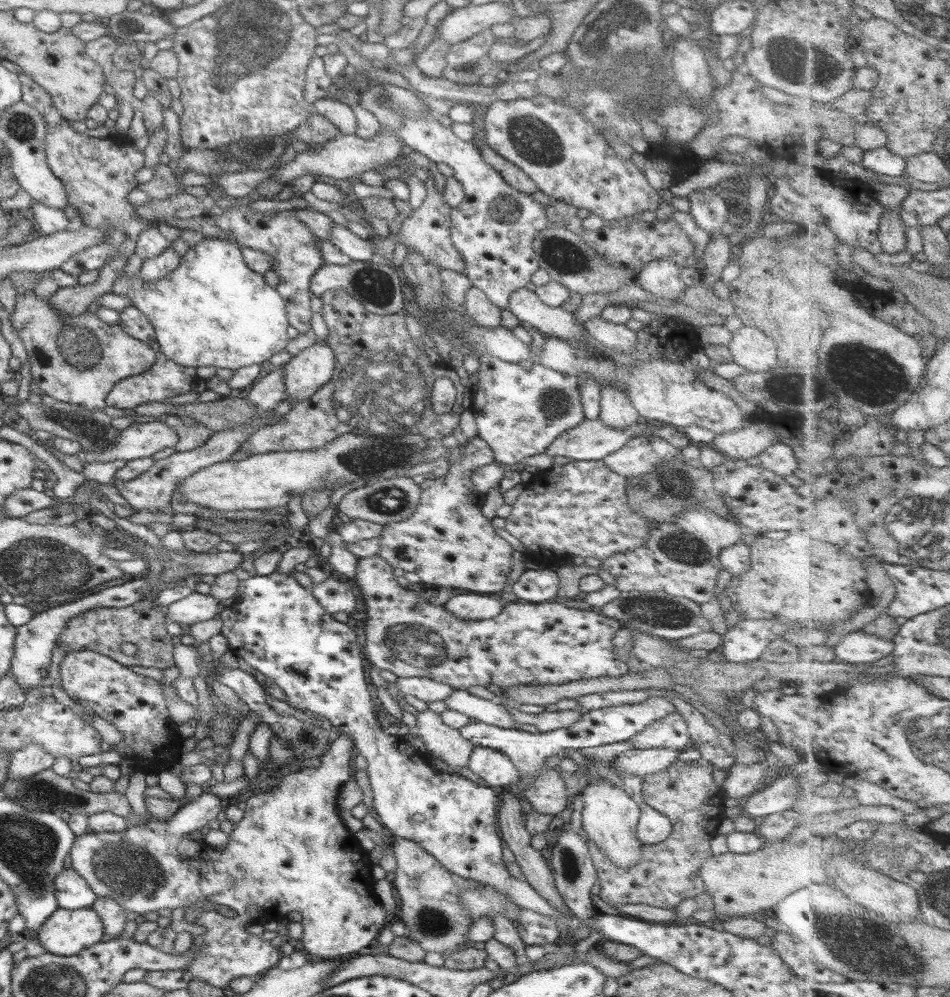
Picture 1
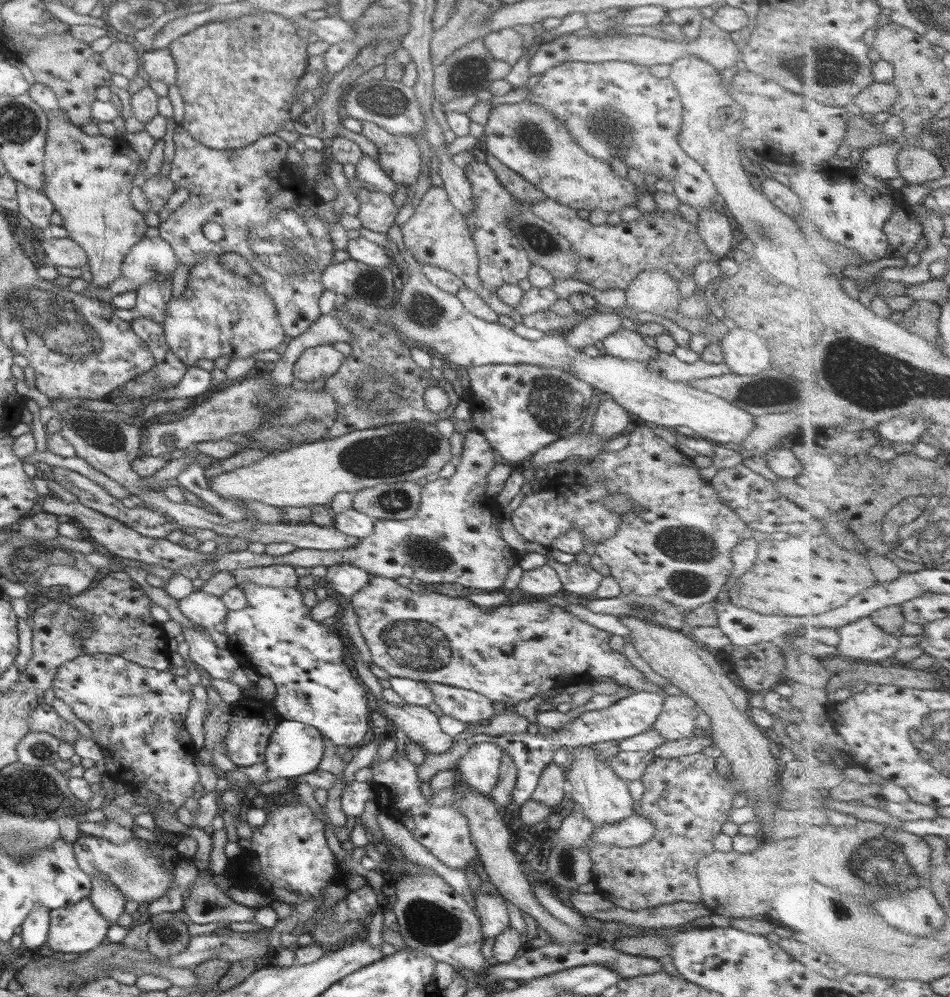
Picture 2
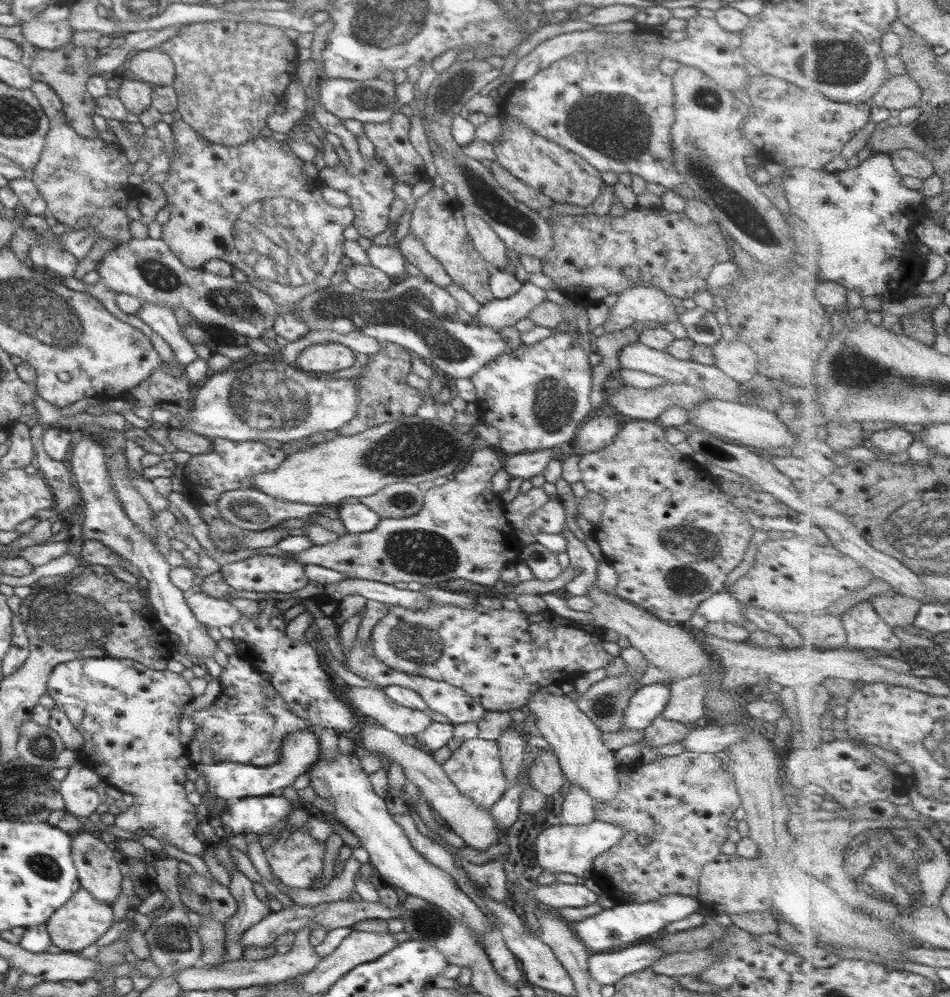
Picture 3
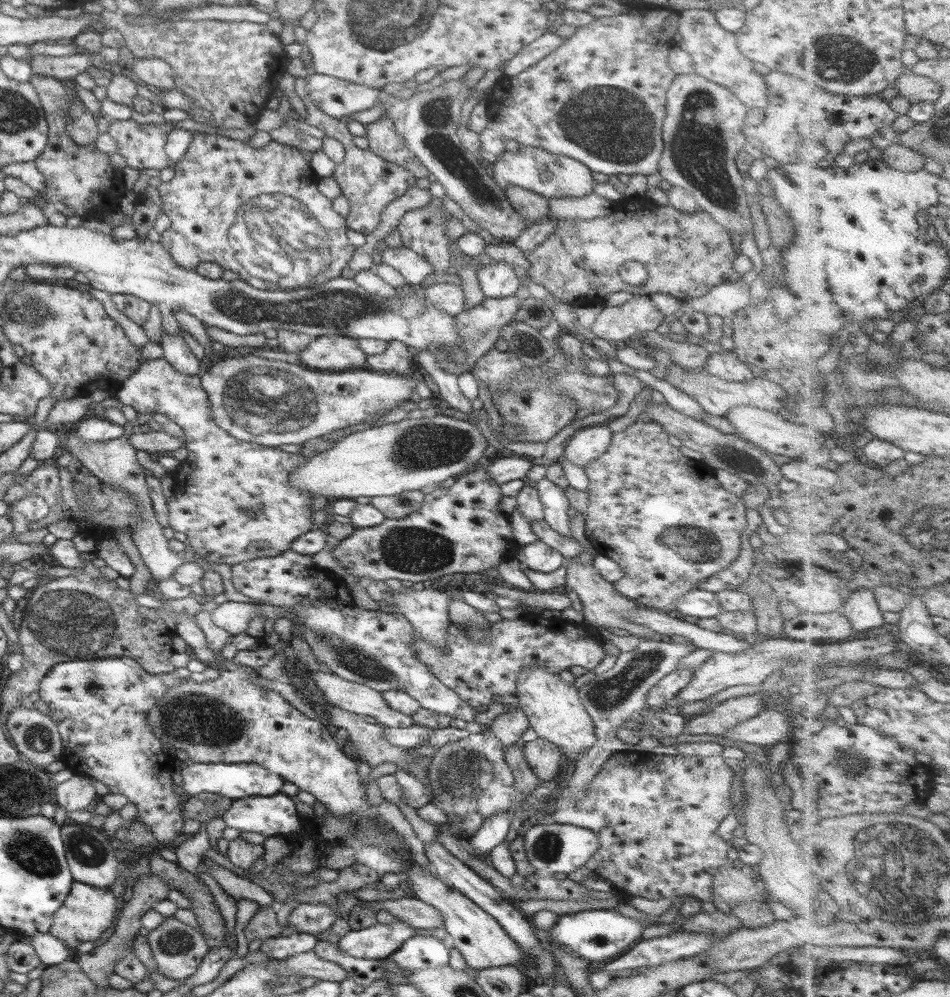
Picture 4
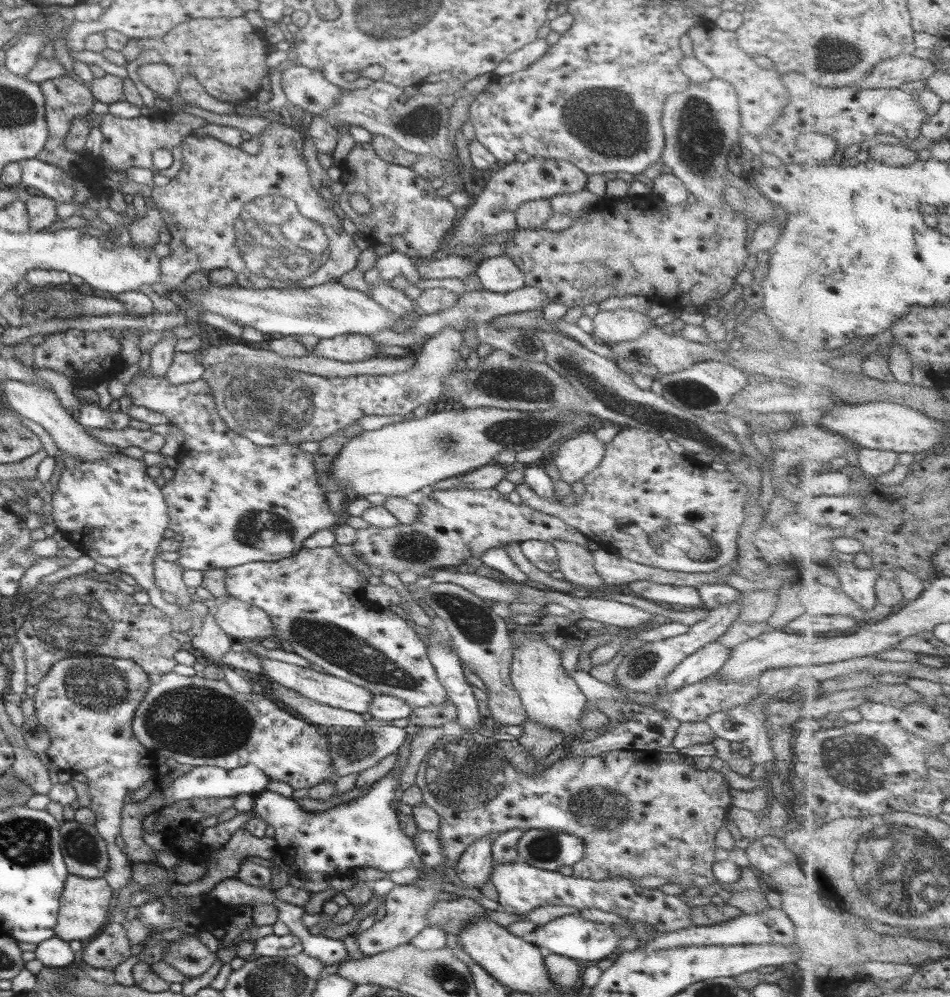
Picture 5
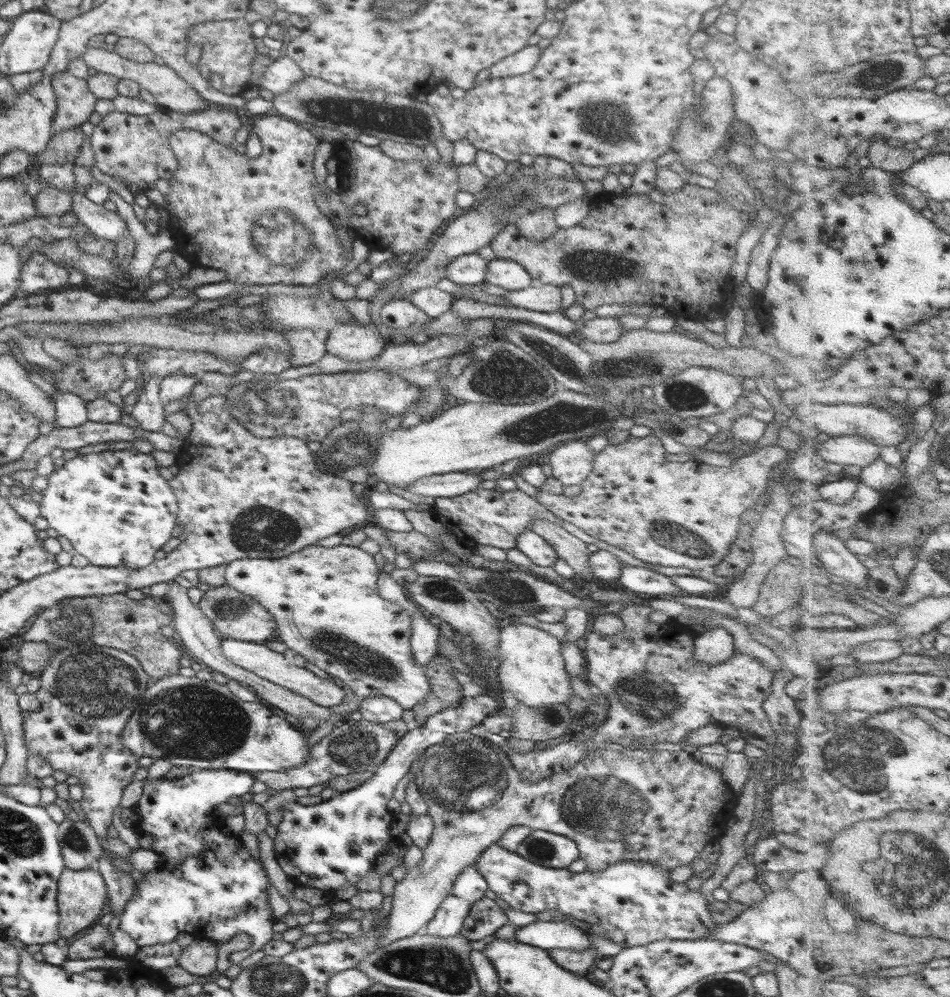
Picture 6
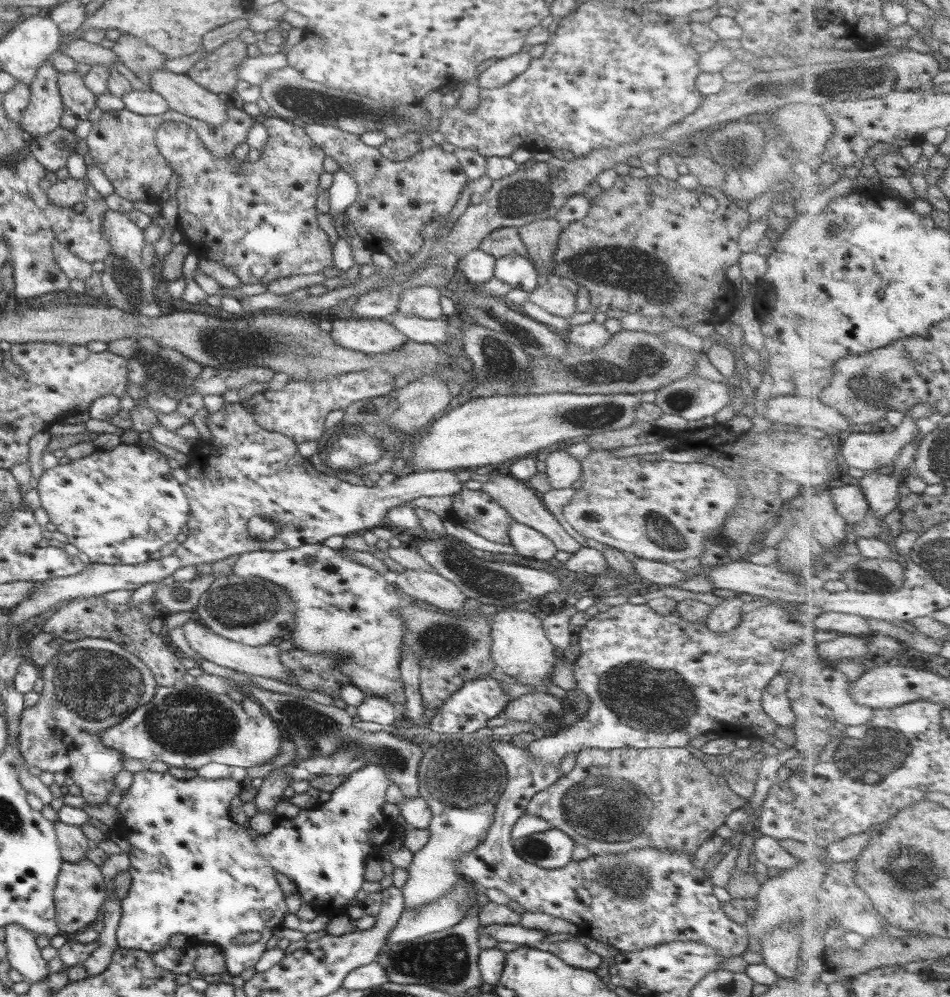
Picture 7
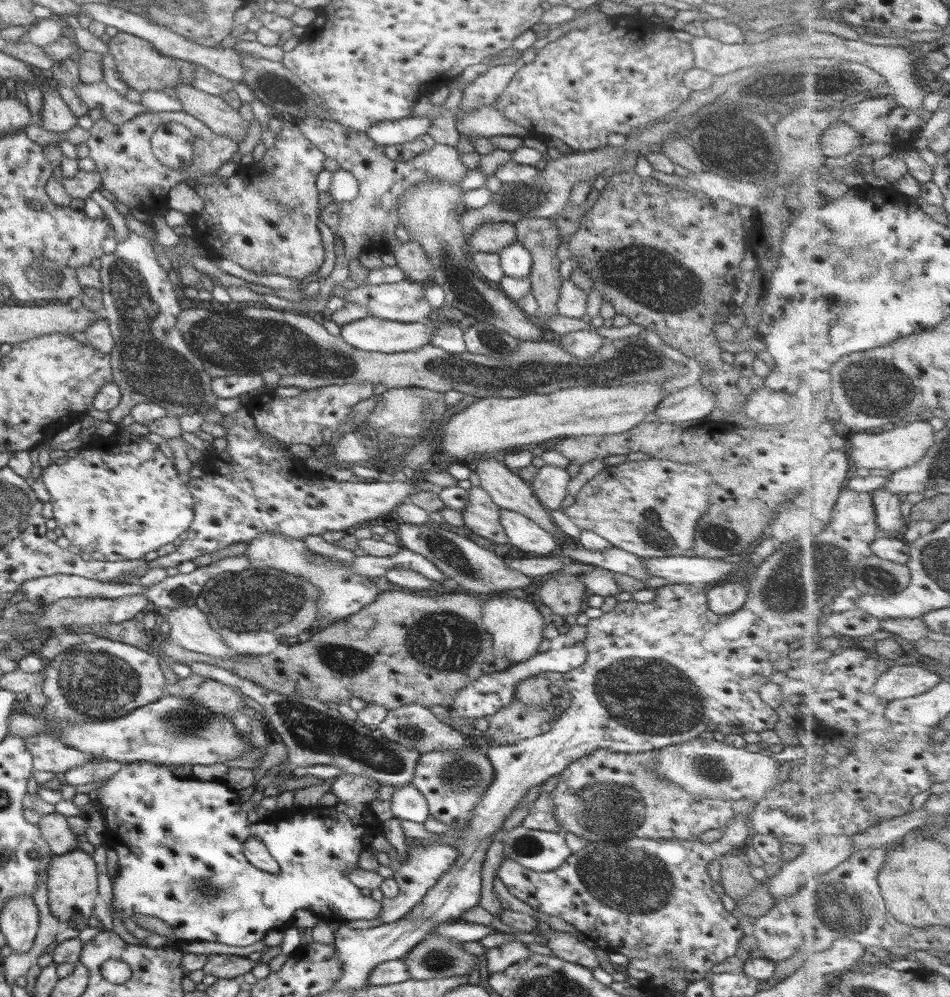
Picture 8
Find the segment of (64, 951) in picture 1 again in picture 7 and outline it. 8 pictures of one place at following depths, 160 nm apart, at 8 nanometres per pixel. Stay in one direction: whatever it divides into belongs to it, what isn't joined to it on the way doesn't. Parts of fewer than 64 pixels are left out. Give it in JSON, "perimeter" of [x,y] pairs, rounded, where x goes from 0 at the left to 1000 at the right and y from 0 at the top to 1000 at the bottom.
{"perimeter":[[[87,862],[83,865],[64,865],[62,876],[60,877],[59,886],[56,890],[55,902],[58,912],[57,922],[61,933],[69,939],[74,939],[87,929],[100,924],[102,913],[107,910],[111,899],[111,888],[106,873]]]}

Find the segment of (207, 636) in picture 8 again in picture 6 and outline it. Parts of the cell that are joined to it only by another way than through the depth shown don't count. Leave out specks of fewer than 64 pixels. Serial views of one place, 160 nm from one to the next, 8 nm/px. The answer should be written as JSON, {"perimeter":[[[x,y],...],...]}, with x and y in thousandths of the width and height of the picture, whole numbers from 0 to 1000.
{"perimeter":[[[232,639],[231,650],[235,660],[243,662],[252,670],[261,672],[273,680],[312,694],[334,708],[340,708],[342,710],[348,708],[352,711],[358,710],[358,704],[362,698],[359,689],[356,689],[353,685],[344,681],[338,681],[329,677],[327,673],[320,669],[311,668],[302,664],[296,655],[282,651],[278,645],[256,644],[254,642]]]}

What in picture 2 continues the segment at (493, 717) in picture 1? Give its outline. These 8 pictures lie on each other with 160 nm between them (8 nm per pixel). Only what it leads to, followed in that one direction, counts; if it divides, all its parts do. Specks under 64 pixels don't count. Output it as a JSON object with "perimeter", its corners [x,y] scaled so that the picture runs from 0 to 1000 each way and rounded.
{"perimeter":[[[459,684],[446,685],[467,718],[487,726],[513,724],[519,717],[517,703],[507,696]]]}

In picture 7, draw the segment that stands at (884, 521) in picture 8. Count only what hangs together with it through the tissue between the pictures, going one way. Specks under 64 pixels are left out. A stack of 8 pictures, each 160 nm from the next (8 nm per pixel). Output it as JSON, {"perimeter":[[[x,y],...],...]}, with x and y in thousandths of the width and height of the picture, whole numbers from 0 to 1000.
{"perimeter":[[[913,472],[904,481],[906,492],[912,497],[913,507],[920,513],[920,517],[931,522],[940,522],[948,496],[946,487],[952,484],[951,479],[940,476],[925,476]]]}

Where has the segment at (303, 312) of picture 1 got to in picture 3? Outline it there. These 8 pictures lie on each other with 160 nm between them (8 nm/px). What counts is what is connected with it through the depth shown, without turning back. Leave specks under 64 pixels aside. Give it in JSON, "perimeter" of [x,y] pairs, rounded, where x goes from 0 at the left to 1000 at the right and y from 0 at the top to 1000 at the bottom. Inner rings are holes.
{"perimeter":[[[191,119],[180,123],[179,130],[186,149],[177,161],[178,176],[168,185],[179,215],[176,224],[169,227],[168,240],[197,270],[211,270],[216,263],[227,260],[256,273],[260,282],[279,293],[292,307],[292,318],[286,326],[291,337],[302,343],[315,341],[324,331],[308,318],[308,306],[319,297],[343,289],[360,267],[361,231],[371,225],[372,212],[367,206],[355,209],[340,201],[338,181],[323,177],[317,170],[319,161],[300,142],[289,141],[285,136],[271,136],[251,145],[235,146],[211,137]],[[247,171],[256,175],[252,182],[244,178]]]}

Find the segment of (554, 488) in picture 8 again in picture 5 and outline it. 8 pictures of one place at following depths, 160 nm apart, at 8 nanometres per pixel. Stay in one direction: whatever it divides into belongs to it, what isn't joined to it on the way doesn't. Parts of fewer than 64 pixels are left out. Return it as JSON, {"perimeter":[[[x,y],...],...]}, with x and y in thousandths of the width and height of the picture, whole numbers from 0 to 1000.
{"perimeter":[[[620,432],[596,440],[583,449],[585,454],[578,461],[585,467],[591,481],[597,485],[613,481],[636,456],[636,446]]]}

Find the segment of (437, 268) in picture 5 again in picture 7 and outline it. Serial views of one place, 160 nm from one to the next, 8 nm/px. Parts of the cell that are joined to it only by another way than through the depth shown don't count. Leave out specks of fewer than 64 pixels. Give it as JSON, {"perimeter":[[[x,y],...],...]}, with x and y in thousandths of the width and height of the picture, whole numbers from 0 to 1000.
{"perimeter":[[[496,251],[481,262],[479,274],[481,280],[494,287],[508,285],[519,280],[521,259],[506,251]]]}

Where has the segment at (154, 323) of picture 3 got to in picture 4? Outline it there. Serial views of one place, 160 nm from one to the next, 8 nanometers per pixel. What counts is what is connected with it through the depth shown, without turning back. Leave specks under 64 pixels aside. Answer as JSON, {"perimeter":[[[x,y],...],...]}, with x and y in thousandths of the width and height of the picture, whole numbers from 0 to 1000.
{"perimeter":[[[169,329],[167,346],[171,349],[171,358],[180,369],[193,376],[207,376],[211,361],[201,354],[188,334],[178,337],[173,335]]]}

